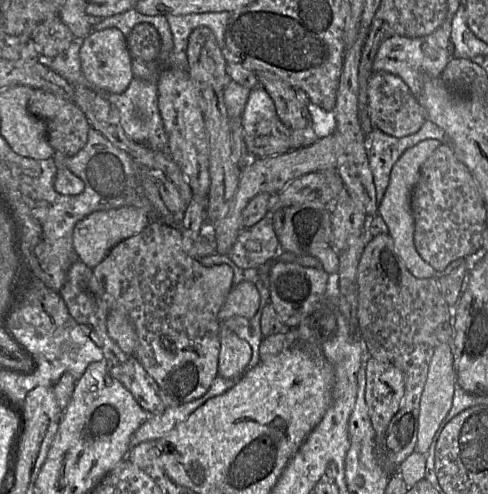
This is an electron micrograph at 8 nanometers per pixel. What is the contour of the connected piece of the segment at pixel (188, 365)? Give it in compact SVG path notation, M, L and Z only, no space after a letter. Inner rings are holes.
M151 221L151 223L138 235L133 236L131 238L128 238L119 244L117 244L109 253L109 255L106 257L106 259L97 267L94 268L94 278L93 278L93 288L97 292L97 294L102 298L102 300L105 301L105 303L108 306L108 313L111 308L122 308L126 311L130 321L132 322L137 338L138 338L138 345L136 347L136 358L140 362L140 364L143 366L144 370L154 379L154 381L157 384L158 390L159 390L159 396L166 408L171 408L175 406L179 406L185 403L188 403L190 401L193 401L195 399L198 399L202 397L210 388L211 384L213 383L214 379L219 375L218 372L218 365L219 365L219 355L220 355L220 349L221 349L221 338L220 338L220 332L221 332L221 322L218 320L218 313L224 304L229 292L233 288L233 271L230 267L222 265L222 266L215 266L215 267L204 267L200 260L194 259L190 257L183 248L183 239L182 234L180 230L174 229L170 226L167 226L166 224L159 222L159 221Z

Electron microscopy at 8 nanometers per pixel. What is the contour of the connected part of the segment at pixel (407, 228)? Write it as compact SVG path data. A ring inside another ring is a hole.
M426 139L407 149L394 164L388 187L384 193L378 213L383 218L392 237L395 250L409 272L416 278L435 277L436 271L419 255L414 244L415 221L411 207L412 192L419 180L420 169L429 156L440 146L437 139Z

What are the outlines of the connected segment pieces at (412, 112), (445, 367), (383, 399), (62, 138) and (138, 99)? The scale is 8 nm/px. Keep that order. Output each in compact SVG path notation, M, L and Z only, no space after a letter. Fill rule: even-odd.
M373 72L369 77L368 110L373 128L397 138L416 133L425 122L425 113L407 84L387 72Z
M439 342L432 356L420 399L415 451L427 455L441 422L451 409L456 375L449 343Z
M375 358L368 359L366 363L365 399L369 417L375 431L374 454L377 463L389 477L398 474L399 465L390 458L390 453L385 442L385 436L390 421L400 409L404 393L404 376L400 369L392 364L380 362Z
M35 89L27 108L45 122L49 144L54 151L72 157L86 145L92 127L75 102L43 89Z
M158 76L151 79L134 78L123 93L111 94L109 99L119 109L121 125L130 139L167 152L168 136L158 107L157 78Z

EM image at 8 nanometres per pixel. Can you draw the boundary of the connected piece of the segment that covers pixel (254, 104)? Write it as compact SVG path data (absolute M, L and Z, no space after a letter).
M261 85L252 89L242 115L245 145L249 146L250 142L257 137L257 124L261 120L276 117L278 116L275 104L267 91Z

